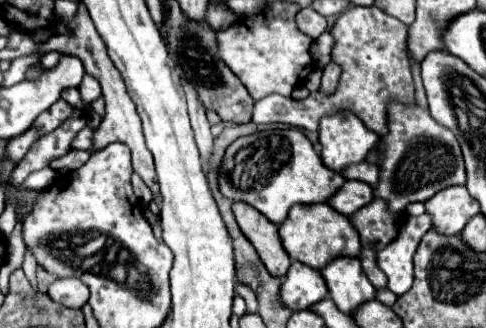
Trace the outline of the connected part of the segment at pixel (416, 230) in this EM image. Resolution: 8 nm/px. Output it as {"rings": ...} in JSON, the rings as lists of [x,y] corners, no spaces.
{"rings":[[[429,214],[407,216],[405,224],[399,228],[393,242],[377,254],[377,264],[387,276],[387,288],[401,296],[413,284],[413,254],[423,238],[423,234],[431,228]]]}

